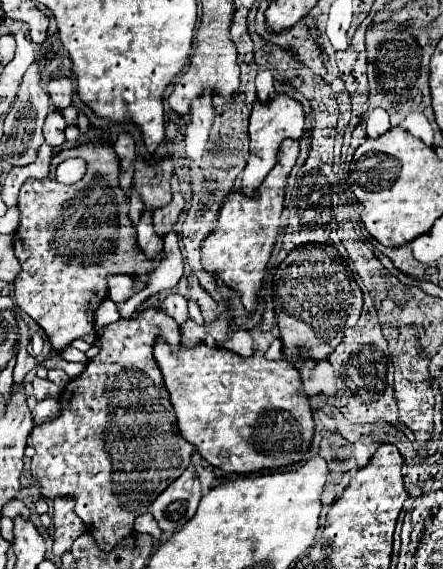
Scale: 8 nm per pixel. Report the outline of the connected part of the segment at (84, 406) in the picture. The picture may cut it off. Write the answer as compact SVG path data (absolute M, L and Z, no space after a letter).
M146 309L136 319L116 321L104 327L100 337L100 353L88 361L86 369L72 379L62 391L62 413L58 419L36 425L30 433L28 445L36 451L32 457L32 475L40 481L40 491L48 499L72 497L76 501L76 515L88 527L102 551L112 551L120 539L132 533L134 519L144 515L154 499L174 481L174 473L160 473L168 469L184 471L190 465L194 447L180 435L176 413L170 403L162 371L154 359L154 343L164 339L172 351L180 349L180 327L162 309Z

